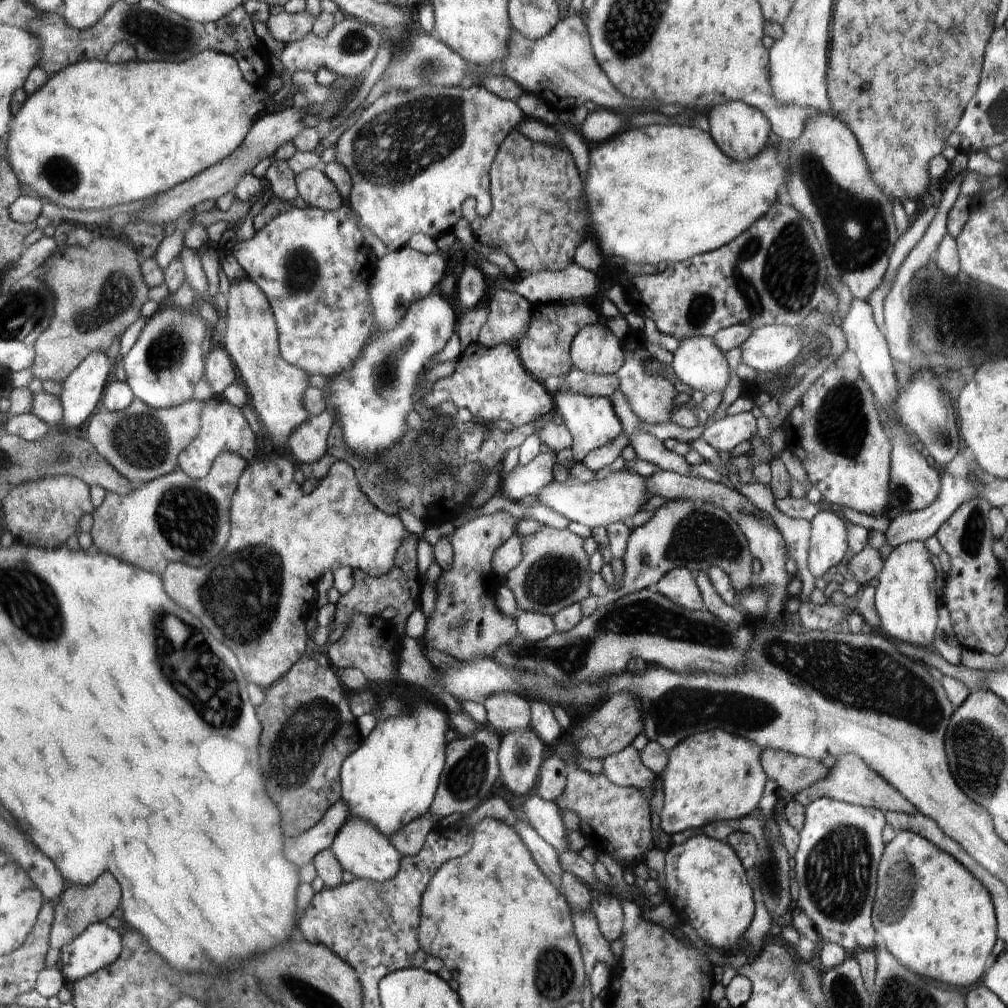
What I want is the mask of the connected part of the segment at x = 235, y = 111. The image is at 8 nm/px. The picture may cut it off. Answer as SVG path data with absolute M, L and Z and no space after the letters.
M202 50L190 56L189 60L183 62L170 62L170 60L143 62L132 60L123 64L113 64L102 60L80 60L76 65L64 68L62 72L54 74L48 84L40 88L40 92L32 94L24 108L18 112L5 140L8 144L7 159L11 162L11 168L17 173L21 184L28 184L28 188L34 188L36 195L42 197L46 202L52 202L62 208L70 208L74 211L98 211L105 208L118 206L138 200L150 200L158 194L169 192L178 187L178 184L193 179L209 167L214 167L220 160L226 159L232 152L241 147L242 142L253 129L254 116L260 114L266 108L267 94L258 96L258 110L256 110L256 90L254 86L245 80L241 73L240 64L230 54L216 52L216 50Z

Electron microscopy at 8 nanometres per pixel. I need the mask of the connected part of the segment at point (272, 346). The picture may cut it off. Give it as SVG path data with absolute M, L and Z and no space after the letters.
M248 277L245 280L238 280L230 286L228 296L228 311L226 333L219 342L225 349L233 366L238 369L242 380L247 384L248 403L259 418L263 431L272 439L272 442L282 442L284 438L292 436L292 432L297 430L310 414L304 408L302 395L310 388L310 376L301 369L290 365L281 357L280 334L277 332L276 318L273 316L272 306L260 288Z

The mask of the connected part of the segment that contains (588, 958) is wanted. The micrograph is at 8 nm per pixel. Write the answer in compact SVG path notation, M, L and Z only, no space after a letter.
M572 911L573 924L576 926L577 939L580 941L581 953L585 957L584 966L586 966L586 985L592 969L597 962L605 962L607 965L614 966L618 958L613 956L608 942L599 929L599 922L595 914L590 911L577 913Z

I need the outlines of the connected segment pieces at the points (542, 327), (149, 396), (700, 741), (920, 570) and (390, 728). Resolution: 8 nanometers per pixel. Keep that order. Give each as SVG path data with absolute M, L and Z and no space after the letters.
M582 300L534 302L530 306L530 324L526 334L516 344L524 368L541 384L549 377L559 381L573 369L572 342L581 328L596 324L600 314L593 305Z
M163 305L161 309L148 319L141 337L129 354L123 357L124 368L127 372L127 381L132 386L137 398L141 398L157 409L178 407L194 396L194 382L204 378L204 356L202 356L202 340L208 334L204 319L200 318L196 310L184 310L178 306Z
M709 730L692 735L670 750L664 770L664 804L657 819L668 835L709 823L748 816L762 798L768 780L761 764L760 747L726 730Z
M906 542L896 546L878 578L875 588L874 608L880 616L880 626L892 638L900 639L914 647L922 648L932 644L936 622L940 622L938 596L936 596L936 570L930 564L930 552L925 542Z
M422 700L416 702L416 708L410 706L400 716L379 721L361 748L354 751L341 766L342 798L348 802L350 816L370 822L382 836L389 838L414 818L432 812L446 757L446 730L448 716L444 714L444 708L430 706Z

